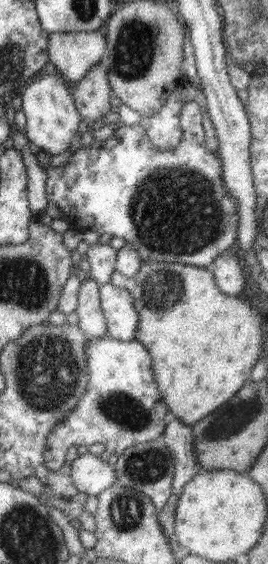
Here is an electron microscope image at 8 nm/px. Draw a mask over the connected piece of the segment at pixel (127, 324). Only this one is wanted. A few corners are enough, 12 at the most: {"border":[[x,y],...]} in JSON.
{"border":[[99,285],[108,337],[135,340],[140,317],[132,295]]}

